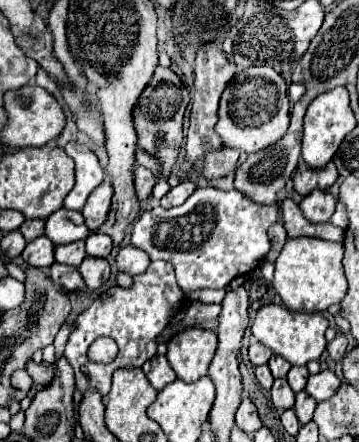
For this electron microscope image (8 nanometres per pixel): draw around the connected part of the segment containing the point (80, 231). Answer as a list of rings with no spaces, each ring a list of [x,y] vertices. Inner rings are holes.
[[[61,208],[47,218],[45,236],[53,244],[69,244],[75,240],[83,240],[87,234],[89,234],[89,230],[83,222],[83,214],[77,210]]]

